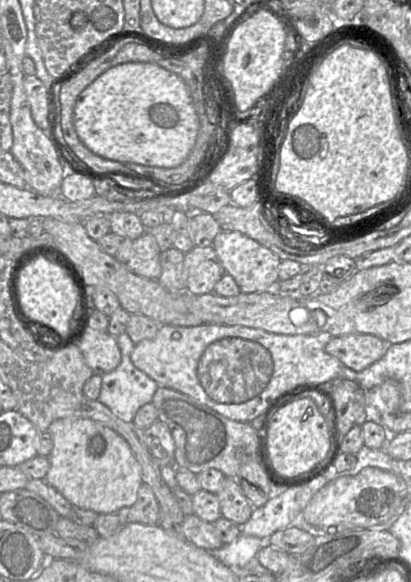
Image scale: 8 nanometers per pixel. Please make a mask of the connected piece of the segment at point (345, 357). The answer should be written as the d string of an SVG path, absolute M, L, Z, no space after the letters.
M365 333L325 338L325 351L355 371L361 371L381 359L387 349L385 340Z

